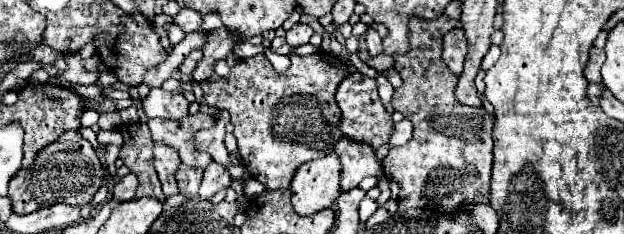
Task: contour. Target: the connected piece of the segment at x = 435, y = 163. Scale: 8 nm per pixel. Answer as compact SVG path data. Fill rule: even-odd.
M439 16L437 20L419 20L411 18L409 24L409 40L411 40L411 52L407 56L393 56L395 58L395 70L401 74L403 84L395 90L391 104L397 112L401 112L407 120L413 124L413 138L397 148L391 148L387 158L383 160L383 172L387 178L395 180L399 184L399 208L397 214L405 214L409 208L427 208L429 204L439 210L445 216L455 218L463 206L475 206L479 200L489 202L489 188L491 188L491 164L493 164L493 116L485 108L473 108L459 104L455 98L455 86L459 76L455 76L447 64L441 58L443 44L441 36L445 36L449 30L453 30L459 22L451 20L447 16Z

